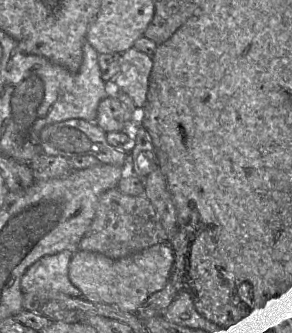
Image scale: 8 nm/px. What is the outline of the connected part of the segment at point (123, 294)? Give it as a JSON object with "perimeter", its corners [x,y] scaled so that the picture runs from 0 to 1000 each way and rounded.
{"perimeter":[[[575,730],[524,736],[483,757],[414,778],[384,778],[346,760],[264,751],[236,790],[236,838],[281,880],[281,892],[325,913],[390,919],[438,940],[469,940],[490,913],[575,850],[596,796],[596,754]]]}

